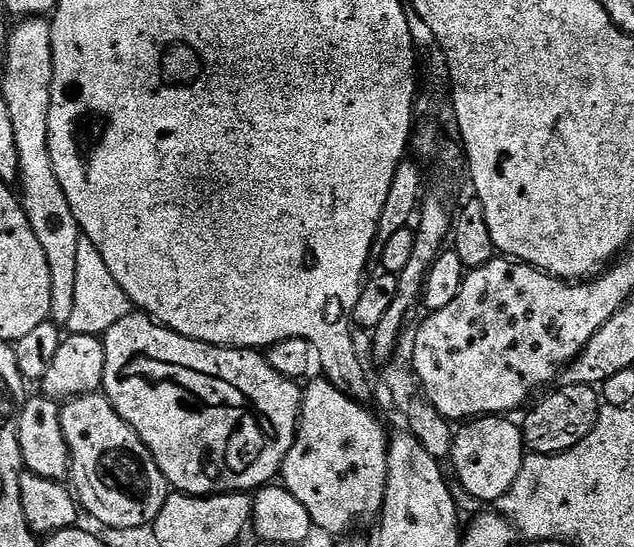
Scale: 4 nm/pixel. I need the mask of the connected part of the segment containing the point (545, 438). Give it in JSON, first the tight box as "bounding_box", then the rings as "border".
{"bounding_box":[522,384,602,456],"border":[[[564,384],[557,392],[550,393],[541,404],[535,404],[527,409],[528,417],[522,420],[524,447],[529,453],[552,456],[568,451],[578,446],[602,420],[601,393],[590,384]]]}

